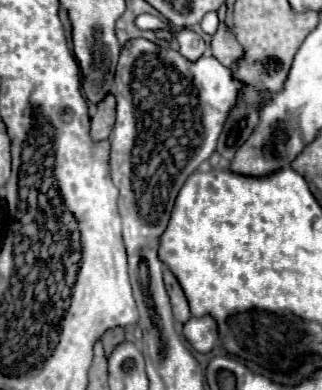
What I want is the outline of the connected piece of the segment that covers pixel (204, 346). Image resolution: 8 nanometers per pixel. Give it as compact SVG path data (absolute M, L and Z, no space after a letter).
M206 314L202 318L190 318L184 324L184 336L192 344L192 348L202 354L210 352L212 346L216 344L216 340L220 338L216 320L210 314Z

